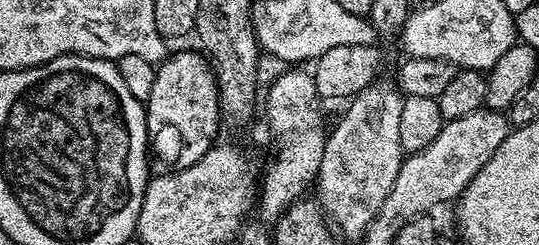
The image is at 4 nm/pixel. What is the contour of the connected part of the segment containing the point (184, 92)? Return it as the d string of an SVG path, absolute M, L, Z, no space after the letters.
M197 49L194 50L182 50L179 54L171 53L157 67L152 92L144 103L146 131L152 135L153 157L155 154L164 165L170 166L166 168L181 168L196 164L196 160L200 160L200 156L204 156L204 152L208 152L217 139L214 137L218 134L218 122L220 123L218 81L214 79L214 71L211 70L209 61Z

